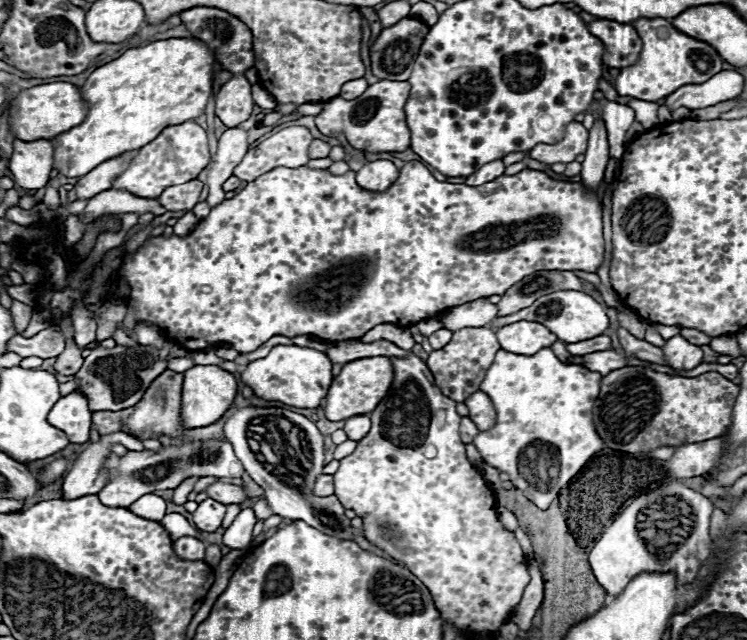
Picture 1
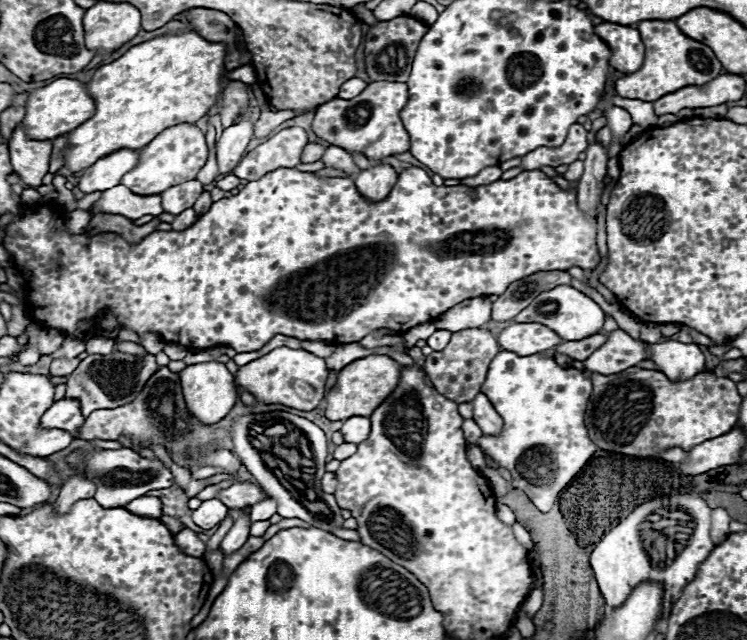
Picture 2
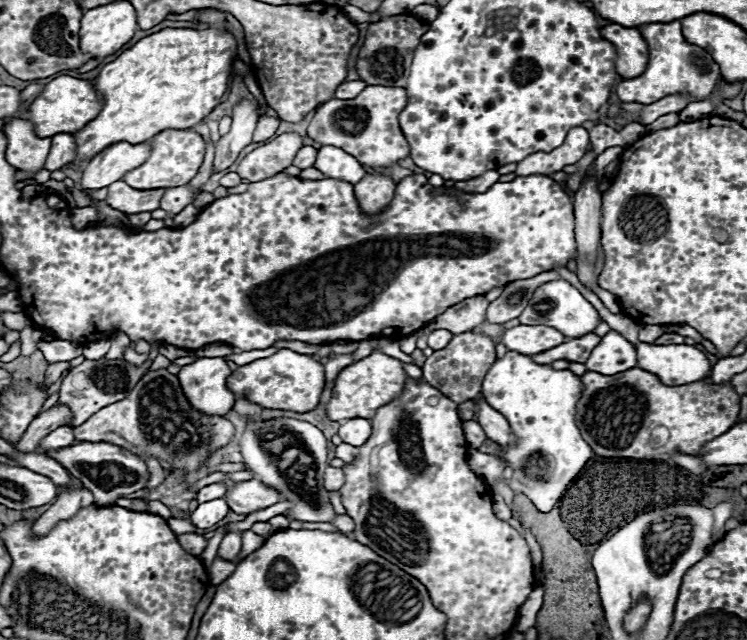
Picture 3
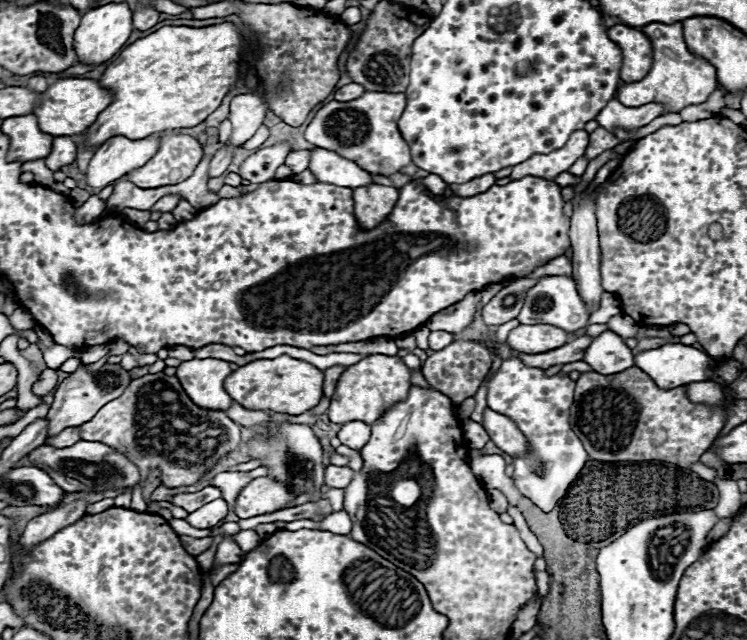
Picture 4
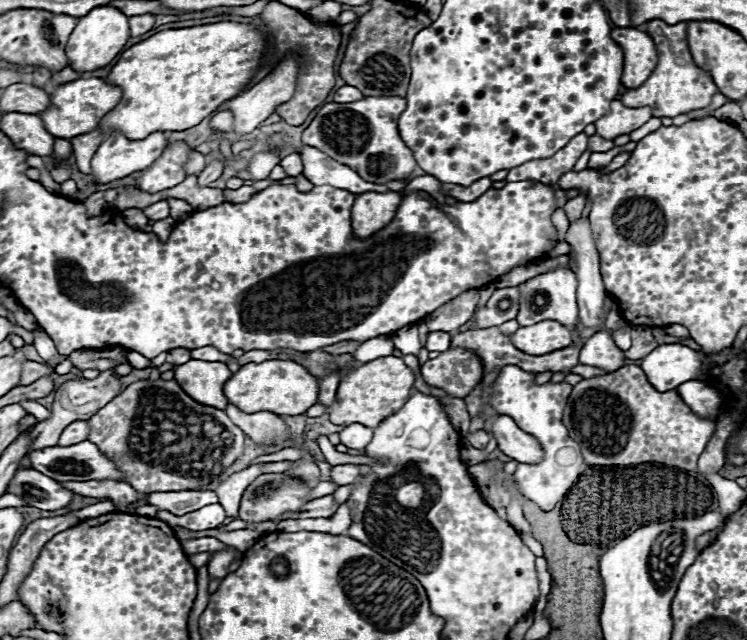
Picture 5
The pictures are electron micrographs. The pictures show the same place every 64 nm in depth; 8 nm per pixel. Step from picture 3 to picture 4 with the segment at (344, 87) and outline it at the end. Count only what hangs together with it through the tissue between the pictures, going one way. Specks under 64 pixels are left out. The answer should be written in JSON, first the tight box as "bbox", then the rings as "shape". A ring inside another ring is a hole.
{"bbox":[334,82,364,102],"shape":[[[350,82],[350,84],[346,84],[346,86],[342,86],[342,88],[338,88],[334,92],[334,100],[338,100],[338,102],[350,102],[354,98],[360,98],[362,94],[364,94],[364,88],[360,84],[356,84],[356,82]]]}

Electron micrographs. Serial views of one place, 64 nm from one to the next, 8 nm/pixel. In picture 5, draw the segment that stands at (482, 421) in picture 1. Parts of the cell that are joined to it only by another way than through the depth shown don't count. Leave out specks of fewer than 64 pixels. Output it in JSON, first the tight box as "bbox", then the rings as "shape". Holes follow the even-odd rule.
{"bbox":[492,416,544,462],"shape":[[[496,416],[492,424],[492,436],[496,438],[498,448],[506,456],[518,462],[540,462],[542,460],[544,452],[538,446],[538,440],[522,432],[510,416]]]}

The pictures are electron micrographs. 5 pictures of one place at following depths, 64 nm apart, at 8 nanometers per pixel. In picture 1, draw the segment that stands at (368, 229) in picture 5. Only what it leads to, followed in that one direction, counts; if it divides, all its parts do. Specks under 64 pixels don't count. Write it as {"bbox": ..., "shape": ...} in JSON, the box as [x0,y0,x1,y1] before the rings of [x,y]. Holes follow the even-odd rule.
{"bbox":[356,160,398,190],"shape":[[[390,160],[366,162],[356,172],[356,182],[366,190],[386,190],[398,178],[398,168]]]}

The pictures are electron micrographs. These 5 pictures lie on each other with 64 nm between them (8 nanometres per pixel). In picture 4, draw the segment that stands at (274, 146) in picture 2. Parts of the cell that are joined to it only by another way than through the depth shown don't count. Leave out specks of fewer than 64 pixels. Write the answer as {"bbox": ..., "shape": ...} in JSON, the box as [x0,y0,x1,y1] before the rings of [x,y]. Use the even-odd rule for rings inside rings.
{"bbox":[240,142,292,184],"shape":[[[278,142],[268,148],[258,148],[252,156],[248,156],[240,166],[240,176],[248,182],[260,184],[274,178],[276,168],[286,162],[286,156],[292,152],[290,142]]]}

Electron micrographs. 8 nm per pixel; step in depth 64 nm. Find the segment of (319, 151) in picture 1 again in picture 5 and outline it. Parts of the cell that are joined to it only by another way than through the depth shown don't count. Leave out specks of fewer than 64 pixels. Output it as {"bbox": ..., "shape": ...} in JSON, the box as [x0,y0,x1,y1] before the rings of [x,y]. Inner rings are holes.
{"bbox":[280,154,304,176],"shape":[[[288,154],[286,158],[282,158],[282,162],[280,162],[280,166],[288,172],[288,176],[300,176],[302,174],[302,168],[304,168],[304,164],[302,164],[302,158],[300,158],[300,154]]]}

